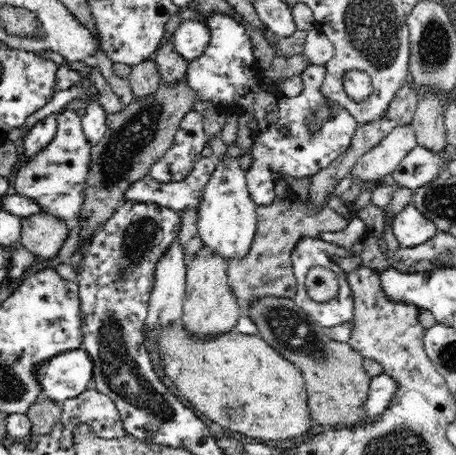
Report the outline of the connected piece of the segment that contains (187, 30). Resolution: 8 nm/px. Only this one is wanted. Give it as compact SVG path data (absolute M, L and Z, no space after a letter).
M184 20L173 35L173 47L188 62L200 58L209 44L209 27L203 20Z

